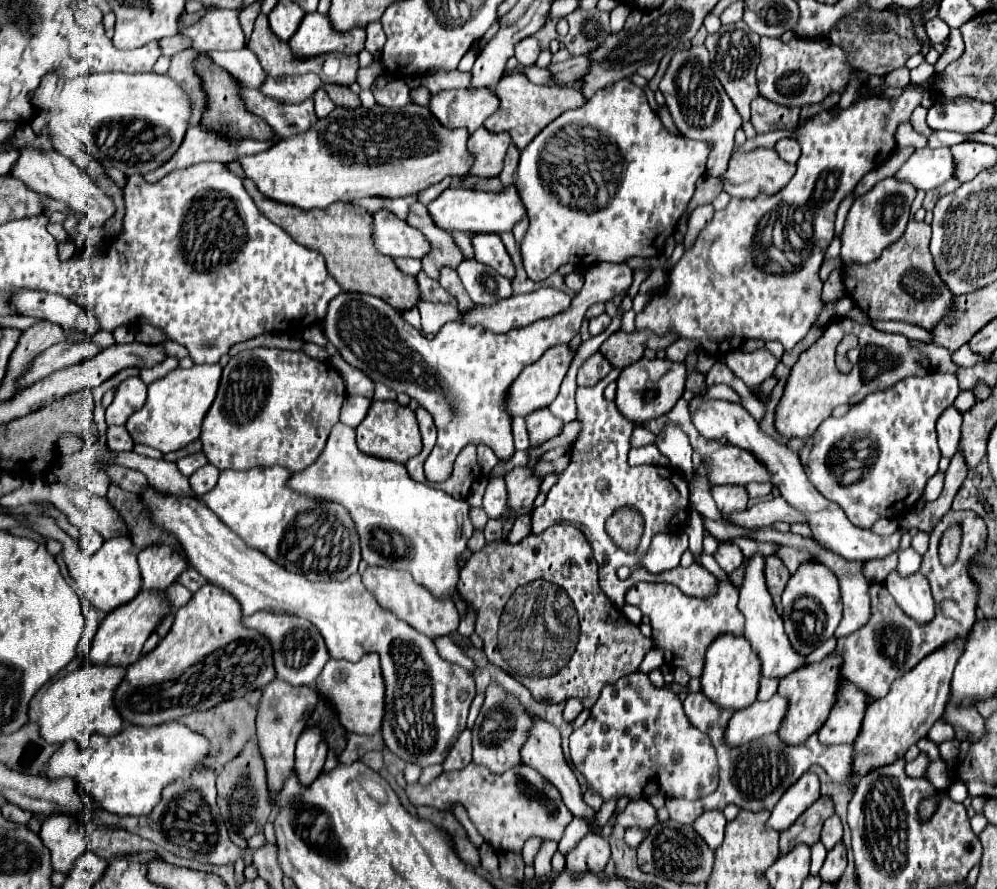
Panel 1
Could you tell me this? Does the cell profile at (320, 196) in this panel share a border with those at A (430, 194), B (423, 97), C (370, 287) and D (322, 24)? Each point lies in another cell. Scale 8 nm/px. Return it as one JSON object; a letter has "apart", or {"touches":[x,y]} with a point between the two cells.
{"A":{"touches":[437,183]},"B":{"touches":[420,105]},"C":{"touches":[283,203]},"D":"apart"}

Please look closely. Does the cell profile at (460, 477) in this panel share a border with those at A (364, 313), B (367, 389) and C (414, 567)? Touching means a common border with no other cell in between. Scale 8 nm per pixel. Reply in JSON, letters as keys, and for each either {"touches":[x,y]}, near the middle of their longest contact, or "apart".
{"A":{"touches":[453,464]},"B":"apart","C":{"touches":[446,492]}}

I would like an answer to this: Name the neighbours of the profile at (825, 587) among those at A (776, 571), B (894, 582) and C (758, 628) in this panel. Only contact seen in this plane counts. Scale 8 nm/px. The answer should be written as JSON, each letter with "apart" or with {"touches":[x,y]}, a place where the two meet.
{"A":{"touches":[782,594]},"B":"apart","C":{"touches":[789,639]}}

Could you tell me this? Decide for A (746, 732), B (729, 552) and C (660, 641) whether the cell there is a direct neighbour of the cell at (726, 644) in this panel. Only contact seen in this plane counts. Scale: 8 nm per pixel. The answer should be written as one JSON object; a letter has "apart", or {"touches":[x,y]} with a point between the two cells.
{"A":{"touches":[746,706]},"B":"apart","C":{"touches":[712,643]}}

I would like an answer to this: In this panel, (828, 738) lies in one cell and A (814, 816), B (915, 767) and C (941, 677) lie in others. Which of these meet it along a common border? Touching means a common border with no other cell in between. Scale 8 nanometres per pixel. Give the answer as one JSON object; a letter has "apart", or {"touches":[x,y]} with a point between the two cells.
{"A":"apart","B":"apart","C":{"touches":[861,725]}}

